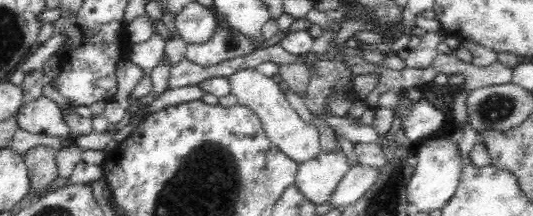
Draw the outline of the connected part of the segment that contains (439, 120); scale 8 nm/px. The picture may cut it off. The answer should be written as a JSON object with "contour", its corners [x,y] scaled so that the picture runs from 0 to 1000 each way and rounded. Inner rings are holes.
{"contour":[[[764,412],[743,417],[749,472],[737,500],[737,542],[750,551],[754,616],[773,667],[820,634],[829,616],[837,528],[816,500],[799,454],[769,463]]]}

